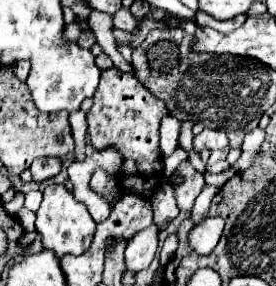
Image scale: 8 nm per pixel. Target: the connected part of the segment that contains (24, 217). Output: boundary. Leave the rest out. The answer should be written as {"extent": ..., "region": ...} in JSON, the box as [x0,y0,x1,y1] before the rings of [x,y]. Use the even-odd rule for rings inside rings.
{"extent":[17,207,36,232],"region":[[[22,207],[17,213],[17,219],[24,228],[25,232],[35,231],[36,214],[25,207]]]}

